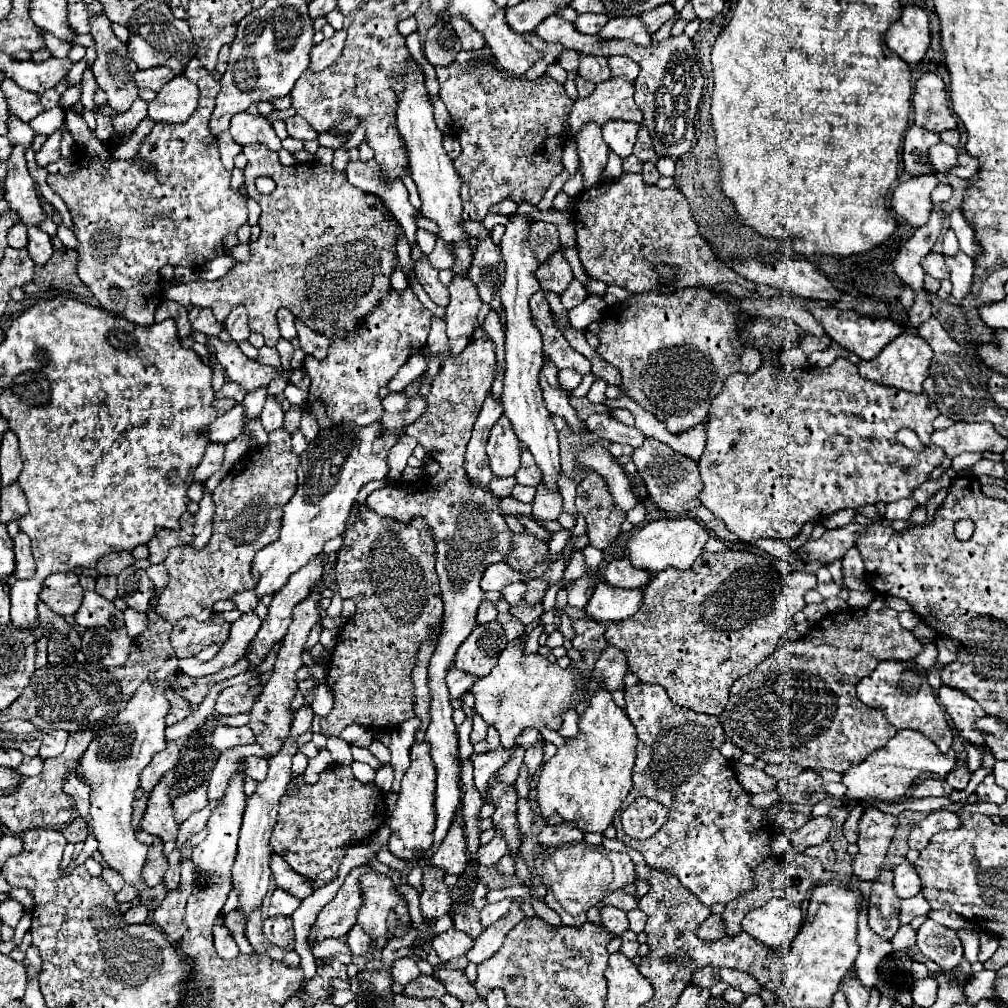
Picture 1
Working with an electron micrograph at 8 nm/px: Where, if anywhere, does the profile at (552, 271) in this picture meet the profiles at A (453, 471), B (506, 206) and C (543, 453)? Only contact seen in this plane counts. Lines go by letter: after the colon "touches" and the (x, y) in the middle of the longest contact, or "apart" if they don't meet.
A: apart
B: apart
C: touches (537, 277)

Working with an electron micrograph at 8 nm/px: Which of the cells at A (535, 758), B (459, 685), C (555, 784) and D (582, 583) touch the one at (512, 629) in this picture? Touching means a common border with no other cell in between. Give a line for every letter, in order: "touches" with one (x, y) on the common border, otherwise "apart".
A: apart
B: apart
C: apart
D: apart

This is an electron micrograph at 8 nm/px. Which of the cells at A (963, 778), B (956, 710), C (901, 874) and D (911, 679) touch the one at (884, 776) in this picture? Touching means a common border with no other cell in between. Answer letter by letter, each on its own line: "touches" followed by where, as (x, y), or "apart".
A: touches (951, 770)
B: apart
C: apart
D: touches (917, 731)

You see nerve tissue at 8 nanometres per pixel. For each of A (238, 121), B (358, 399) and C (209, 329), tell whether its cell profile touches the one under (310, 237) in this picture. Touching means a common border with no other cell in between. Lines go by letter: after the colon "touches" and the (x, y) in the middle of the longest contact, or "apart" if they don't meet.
A: touches (262, 144)
B: touches (363, 318)
C: touches (213, 314)

